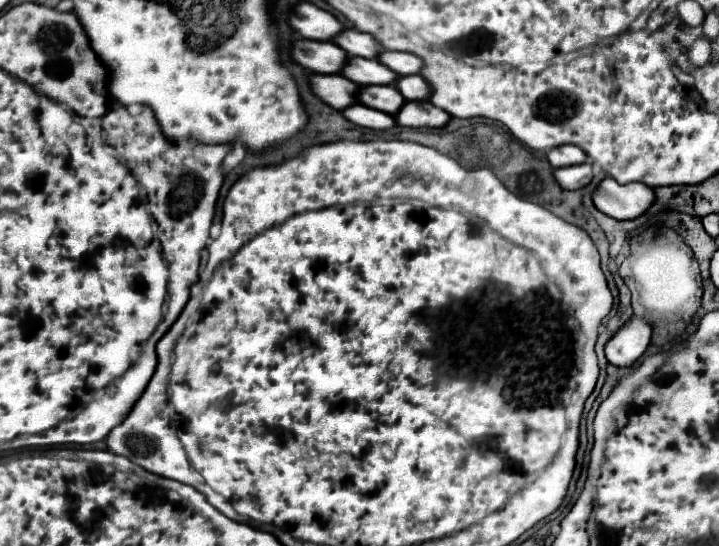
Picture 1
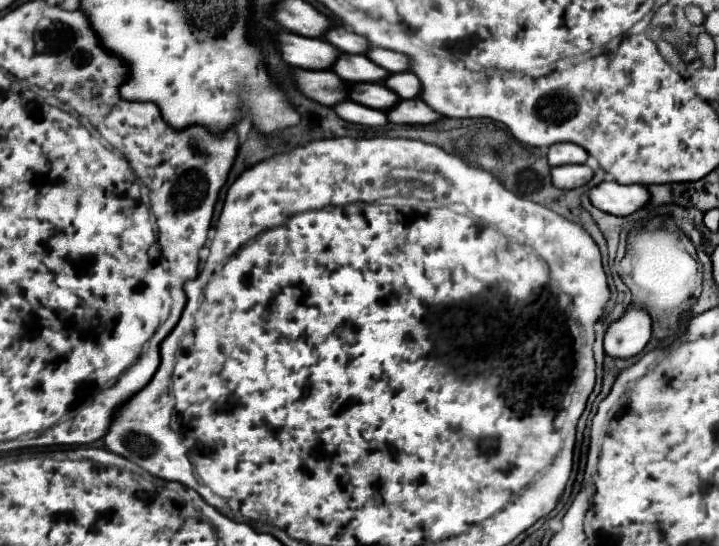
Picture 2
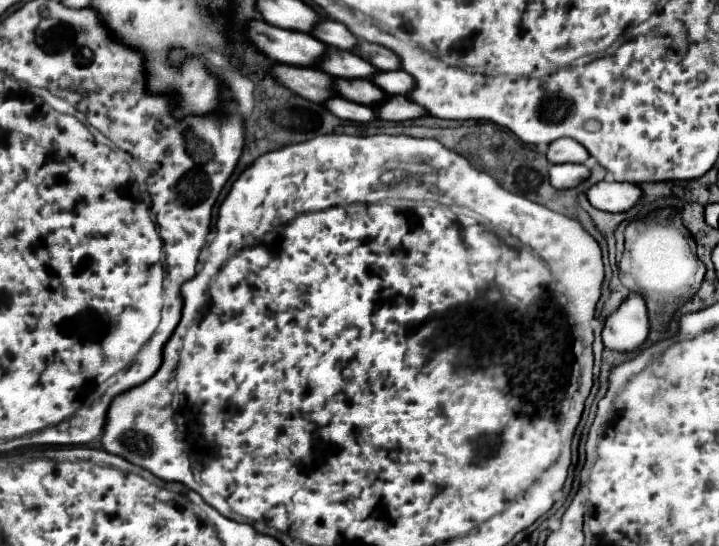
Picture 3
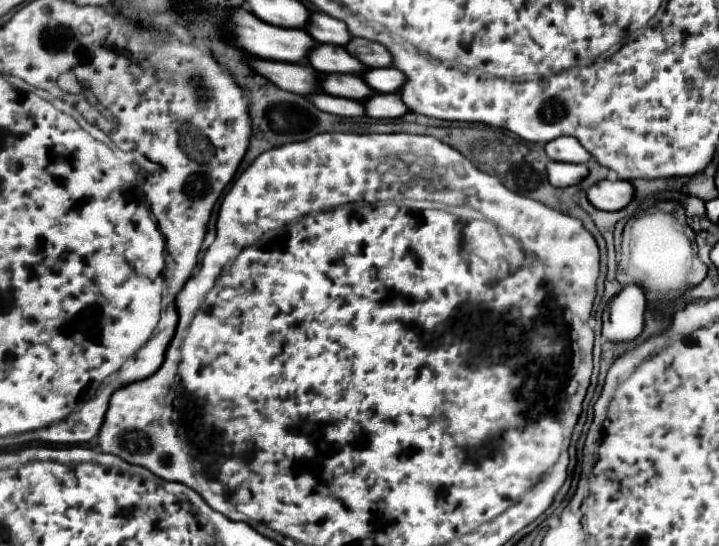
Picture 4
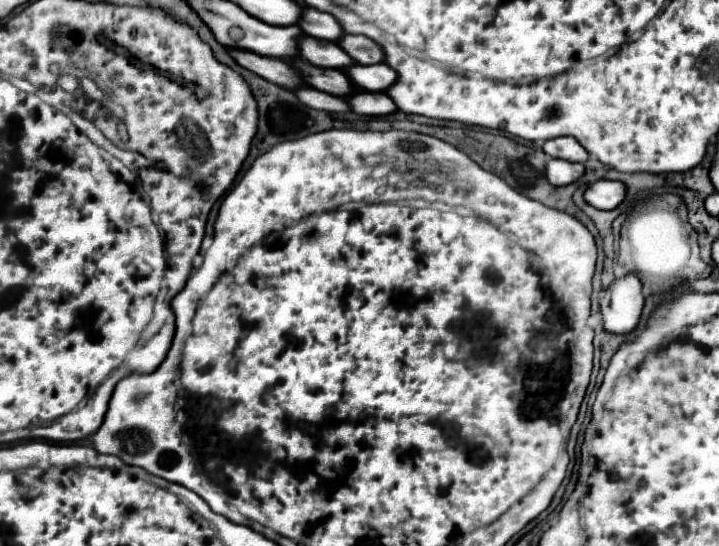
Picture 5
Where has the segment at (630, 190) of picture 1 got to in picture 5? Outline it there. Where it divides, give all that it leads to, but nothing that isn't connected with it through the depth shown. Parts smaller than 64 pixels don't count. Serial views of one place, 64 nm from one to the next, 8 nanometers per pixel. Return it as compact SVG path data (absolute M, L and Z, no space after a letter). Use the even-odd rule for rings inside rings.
M596 180L584 192L584 200L598 210L614 210L626 194L626 186L614 180Z

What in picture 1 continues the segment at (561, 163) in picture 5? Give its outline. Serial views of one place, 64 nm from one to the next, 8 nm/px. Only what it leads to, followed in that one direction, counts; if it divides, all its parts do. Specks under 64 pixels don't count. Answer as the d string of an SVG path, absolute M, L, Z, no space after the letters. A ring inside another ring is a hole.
M578 164L578 166L564 166L554 170L554 178L564 190L578 190L590 184L592 180L592 166L590 164Z

